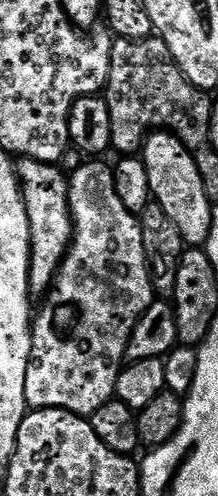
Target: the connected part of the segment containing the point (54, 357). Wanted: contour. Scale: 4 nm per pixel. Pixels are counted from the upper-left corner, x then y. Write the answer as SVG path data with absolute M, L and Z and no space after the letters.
M101 159L86 160L84 162L86 165L79 166L74 173L71 173L69 209L73 212L73 243L69 246L69 254L61 264L61 270L57 273L56 282L52 286L51 298L53 297L53 301L47 302L42 309L40 306L33 323L33 346L31 347L31 359L27 367L27 387L25 388L25 403L30 410L62 409L89 419L92 418L95 411L99 411L99 407L103 407L109 401L114 400L117 380L127 361L125 352L129 346L131 335L135 331L139 319L147 311L147 307L151 307L155 300L153 276L149 274L149 260L147 259L147 251L143 247L143 231L141 230L138 214L127 211L127 207L123 207L123 202L119 200L119 191L115 191L113 170L108 164L105 166L103 162L104 160Z

